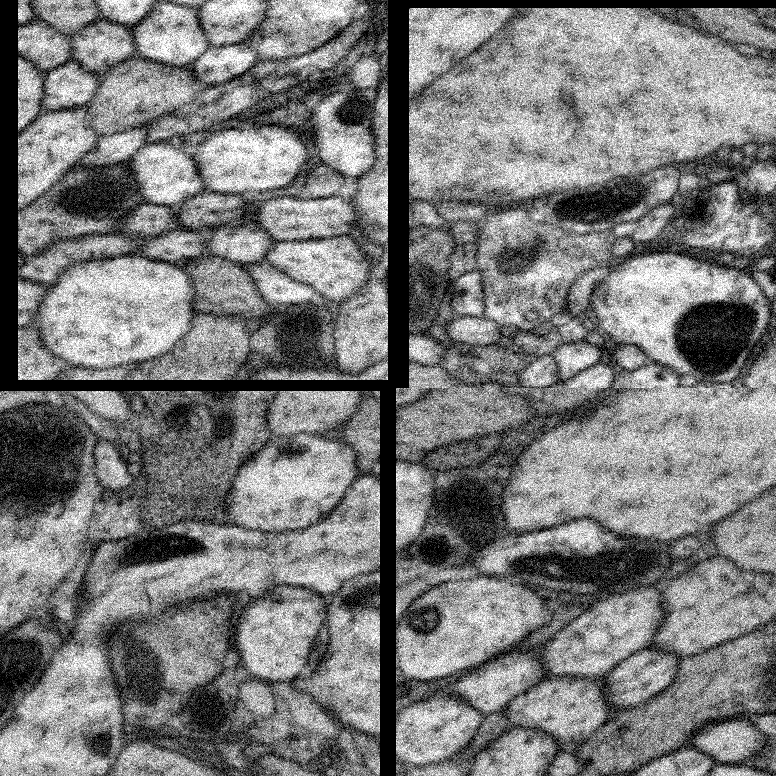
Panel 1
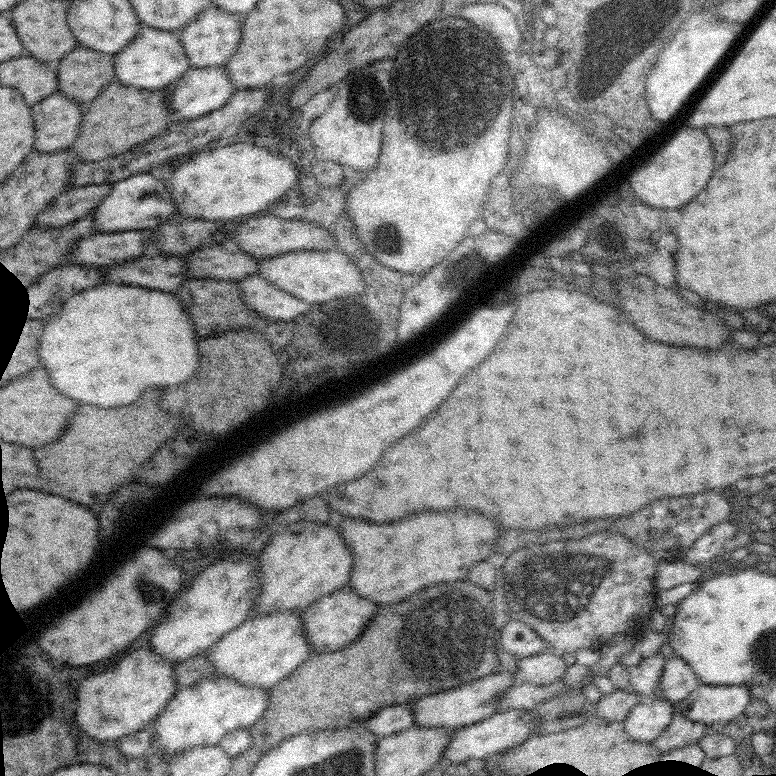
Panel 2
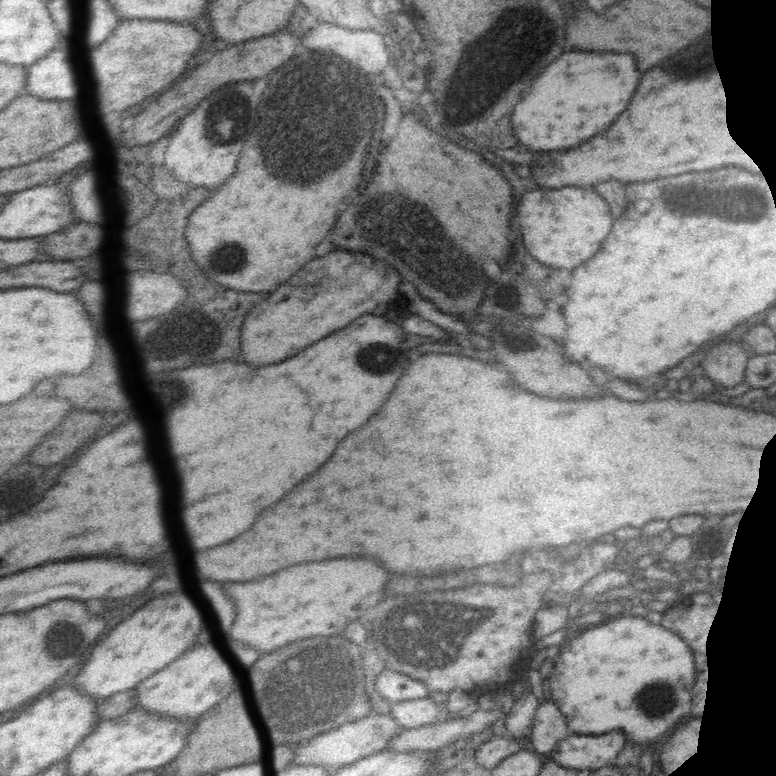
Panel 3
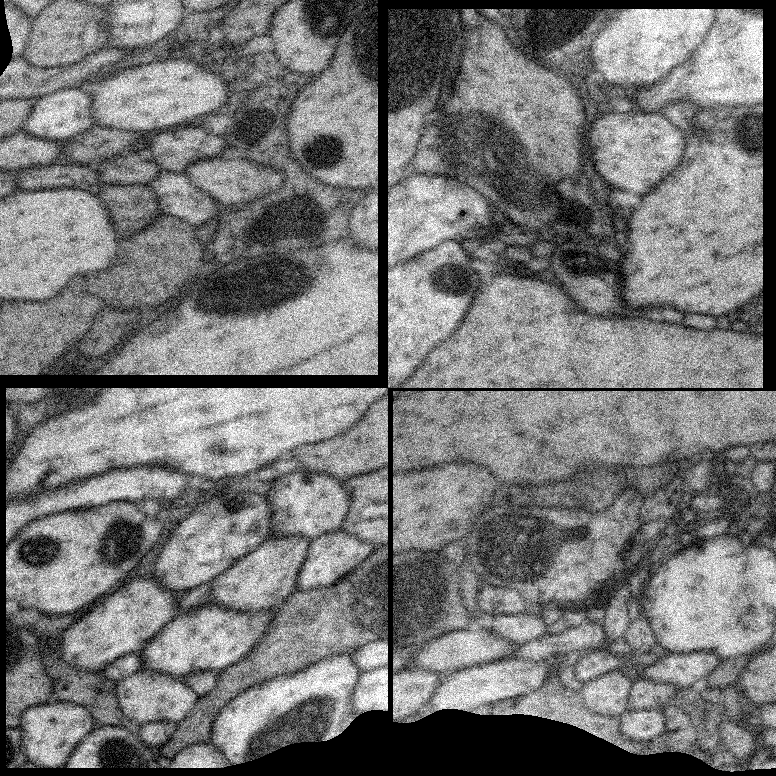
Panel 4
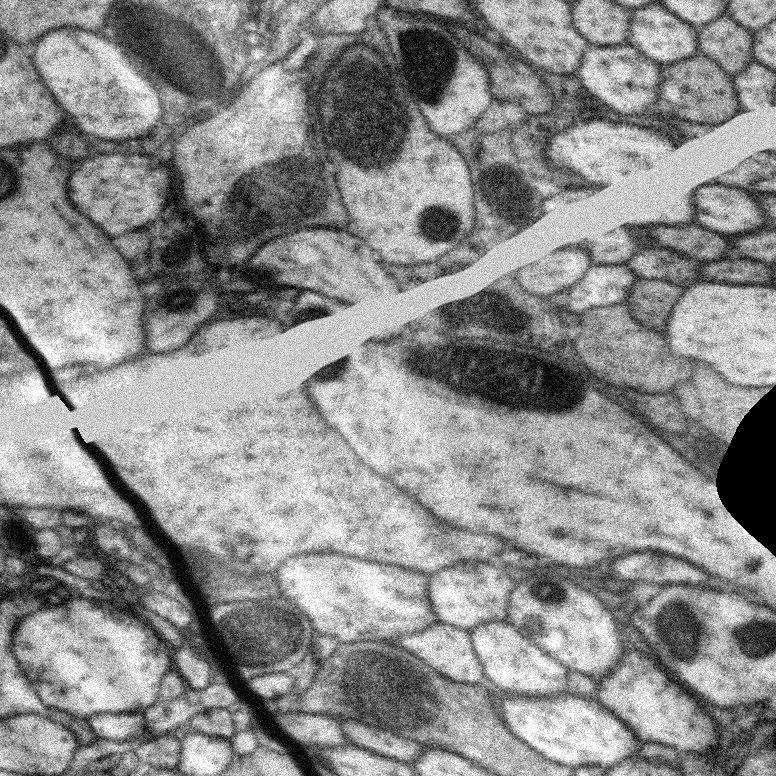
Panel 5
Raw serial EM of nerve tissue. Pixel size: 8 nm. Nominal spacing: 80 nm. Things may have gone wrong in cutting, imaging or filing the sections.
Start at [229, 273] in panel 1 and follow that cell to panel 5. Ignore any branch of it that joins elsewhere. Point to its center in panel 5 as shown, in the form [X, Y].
[650, 300]

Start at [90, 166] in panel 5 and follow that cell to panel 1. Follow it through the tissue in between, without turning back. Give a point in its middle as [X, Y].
[275, 636]

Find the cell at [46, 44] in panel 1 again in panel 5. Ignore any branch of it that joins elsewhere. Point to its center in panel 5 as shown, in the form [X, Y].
[772, 47]

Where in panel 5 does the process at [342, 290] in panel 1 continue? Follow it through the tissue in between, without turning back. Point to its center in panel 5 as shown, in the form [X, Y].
[551, 271]

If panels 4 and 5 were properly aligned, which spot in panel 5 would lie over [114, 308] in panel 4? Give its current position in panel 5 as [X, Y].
[659, 396]

